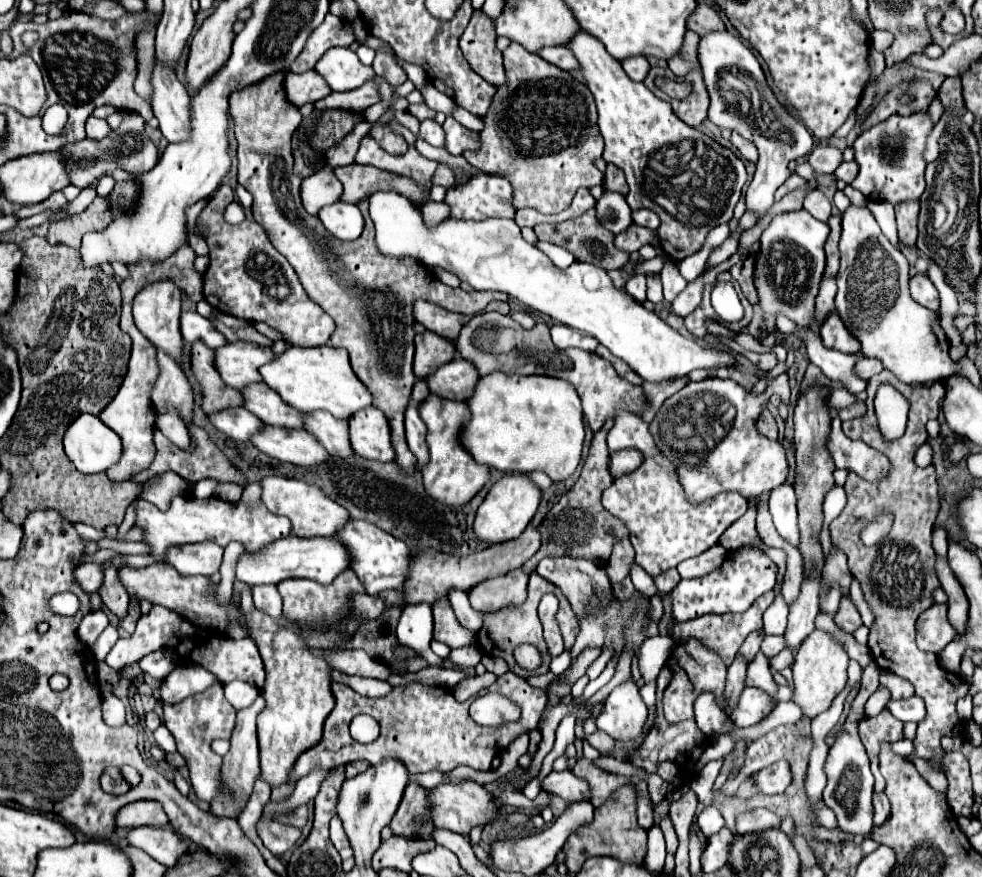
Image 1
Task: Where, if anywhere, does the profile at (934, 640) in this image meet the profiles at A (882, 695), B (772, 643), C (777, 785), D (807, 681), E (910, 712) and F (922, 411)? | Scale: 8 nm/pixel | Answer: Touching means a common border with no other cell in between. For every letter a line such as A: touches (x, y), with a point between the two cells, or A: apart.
A: apart
B: apart
C: apart
D: apart
E: apart
F: touches (916, 632)

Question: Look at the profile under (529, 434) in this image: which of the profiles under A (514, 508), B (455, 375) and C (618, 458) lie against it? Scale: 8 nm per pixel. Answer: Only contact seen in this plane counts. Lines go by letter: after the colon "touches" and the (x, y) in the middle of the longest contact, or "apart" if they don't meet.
A: touches (516, 472)
B: touches (473, 390)
C: apart

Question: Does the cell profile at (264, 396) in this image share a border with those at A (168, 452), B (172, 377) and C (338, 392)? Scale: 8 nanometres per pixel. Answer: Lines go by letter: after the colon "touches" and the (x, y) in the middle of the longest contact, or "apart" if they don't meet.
A: apart
B: apart
C: touches (281, 398)

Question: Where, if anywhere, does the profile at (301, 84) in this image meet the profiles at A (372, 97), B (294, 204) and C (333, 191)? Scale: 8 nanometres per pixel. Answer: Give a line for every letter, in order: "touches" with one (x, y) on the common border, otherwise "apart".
A: touches (323, 98)
B: touches (285, 94)
C: apart

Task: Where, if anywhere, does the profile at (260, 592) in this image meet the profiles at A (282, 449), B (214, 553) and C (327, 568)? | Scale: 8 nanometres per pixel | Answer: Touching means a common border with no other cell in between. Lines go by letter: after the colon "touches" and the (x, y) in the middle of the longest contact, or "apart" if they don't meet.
A: apart
B: apart
C: touches (264, 583)

